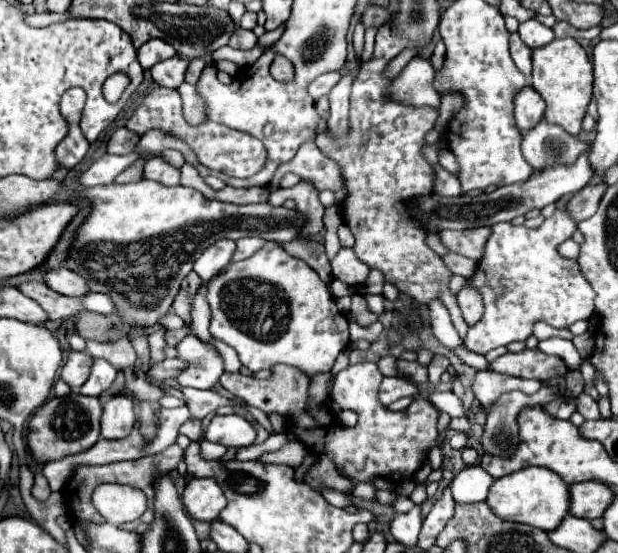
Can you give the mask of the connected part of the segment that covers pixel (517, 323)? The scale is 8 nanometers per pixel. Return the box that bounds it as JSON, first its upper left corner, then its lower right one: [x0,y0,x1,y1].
[466,195,594,355]

